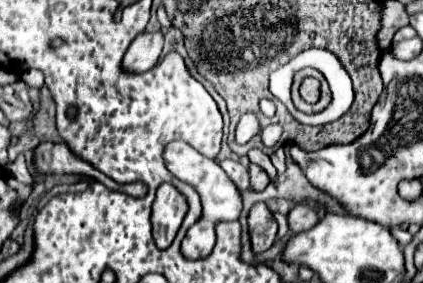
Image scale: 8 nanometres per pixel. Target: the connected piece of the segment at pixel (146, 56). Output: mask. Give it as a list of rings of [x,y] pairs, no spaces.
[[[160,31],[140,33],[132,41],[132,45],[128,47],[128,51],[122,59],[122,67],[132,73],[148,71],[150,67],[154,67],[158,63],[160,53],[162,53],[162,45],[164,45],[164,35]]]

